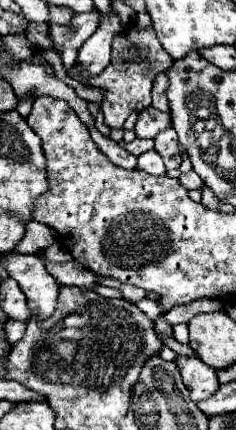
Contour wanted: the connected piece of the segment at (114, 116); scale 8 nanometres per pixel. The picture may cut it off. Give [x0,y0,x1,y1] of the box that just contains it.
[83,24,173,128]

